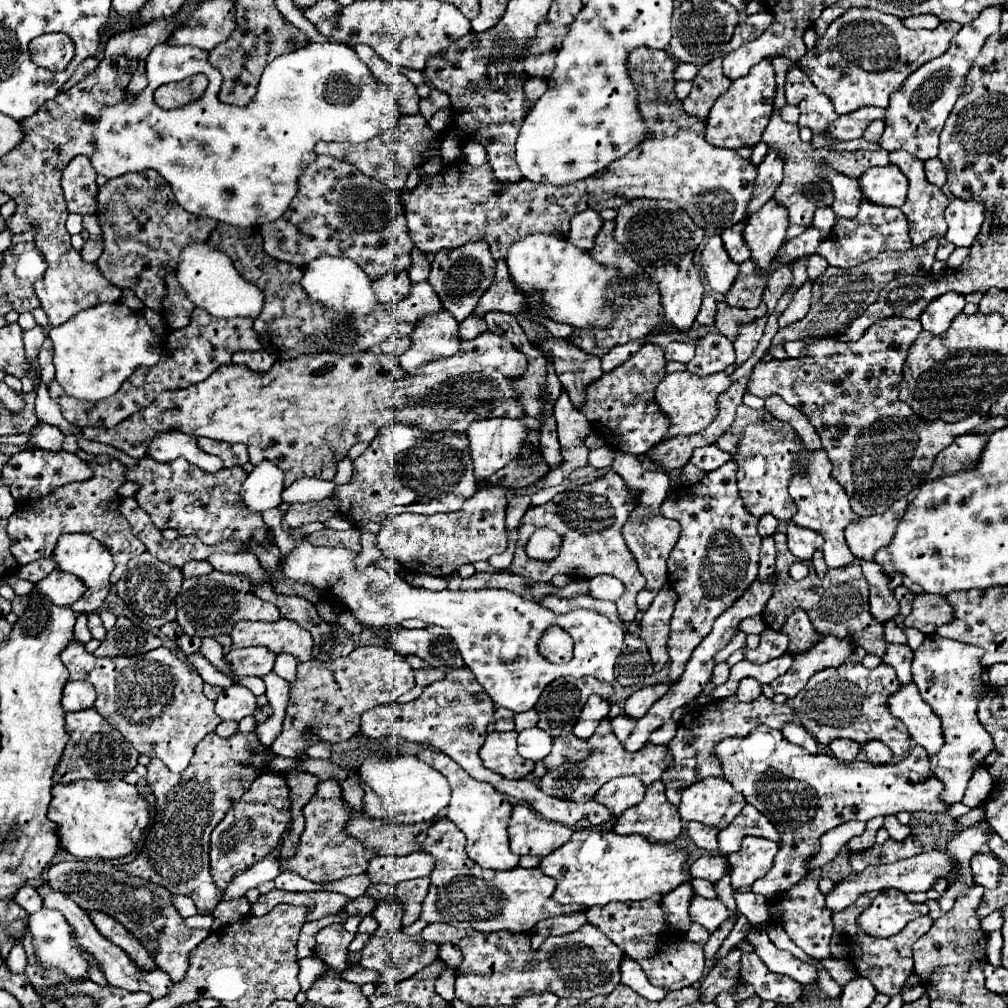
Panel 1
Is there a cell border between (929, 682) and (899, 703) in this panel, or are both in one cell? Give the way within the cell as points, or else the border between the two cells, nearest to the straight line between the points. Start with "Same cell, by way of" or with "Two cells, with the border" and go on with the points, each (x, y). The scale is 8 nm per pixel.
Two cells, with the border (912, 681), (916, 683), (920, 696), (926, 701), (926, 704), (930, 705), (930, 708), (941, 722), (943, 746), (937, 755), (929, 755)

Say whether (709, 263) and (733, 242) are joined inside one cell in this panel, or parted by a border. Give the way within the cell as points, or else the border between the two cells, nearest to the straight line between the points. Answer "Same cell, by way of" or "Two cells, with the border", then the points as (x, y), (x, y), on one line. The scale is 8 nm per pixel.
Two cells, with the border (721, 235), (722, 242), (724, 243), (724, 248), (726, 249), (728, 256), (736, 264), (739, 265)

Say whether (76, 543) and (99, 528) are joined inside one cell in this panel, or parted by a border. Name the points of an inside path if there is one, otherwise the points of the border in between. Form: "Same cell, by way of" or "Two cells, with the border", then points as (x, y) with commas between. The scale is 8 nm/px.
Two cells, with the border (49, 558), (60, 536), (71, 533), (90, 534), (90, 536), (99, 540), (100, 544), (103, 544), (110, 551), (115, 566)

